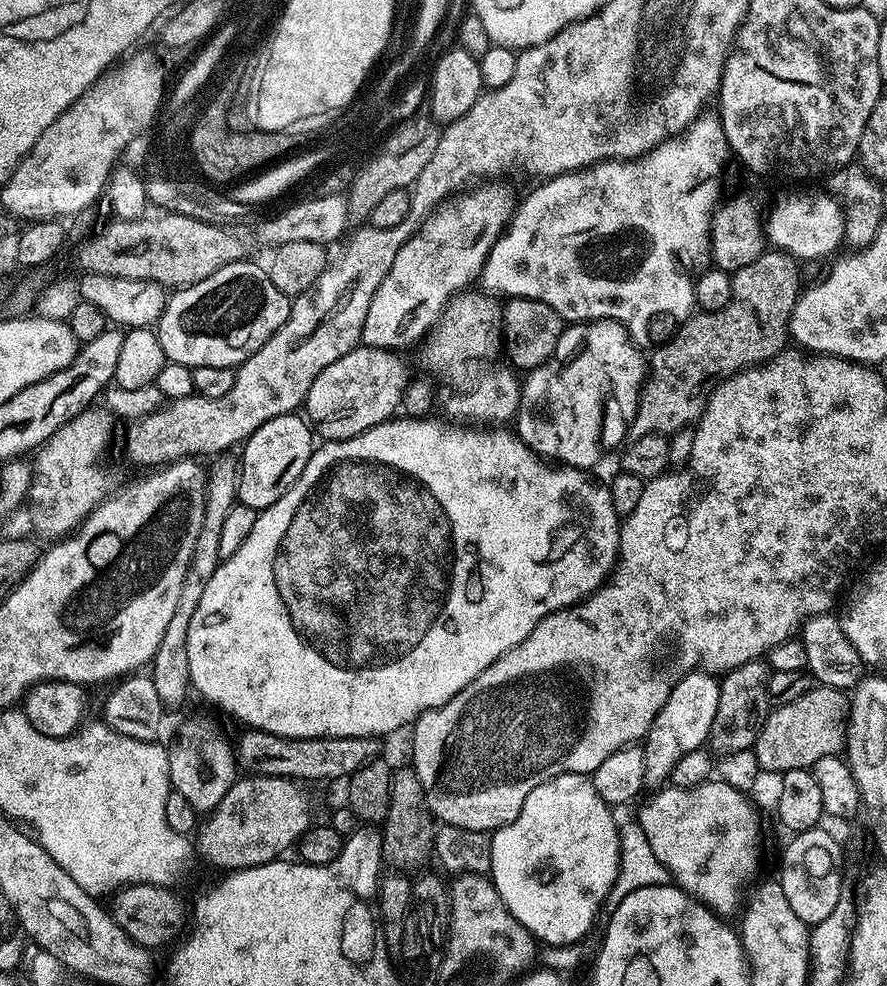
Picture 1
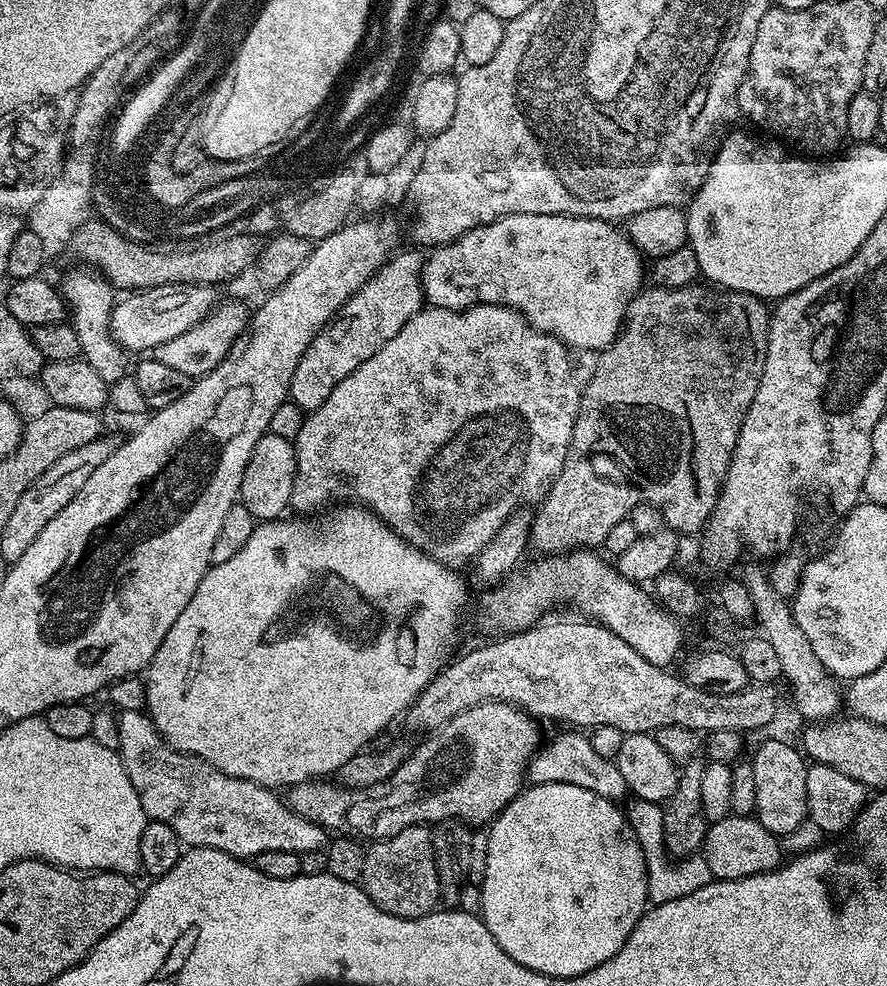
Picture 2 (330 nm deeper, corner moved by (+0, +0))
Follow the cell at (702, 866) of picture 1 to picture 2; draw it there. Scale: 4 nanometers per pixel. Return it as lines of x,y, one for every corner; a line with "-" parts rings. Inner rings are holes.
564,730
561,736
545,743
533,755
528,764
527,779
532,784
573,784
582,786
586,790
598,793
602,798
613,802
620,802
623,796
629,795
626,778
622,778
622,770
618,770
615,759
603,756
590,741
587,735
576,730
-
580,735
580,736
579,736
-
548,744
548,745
547,745

